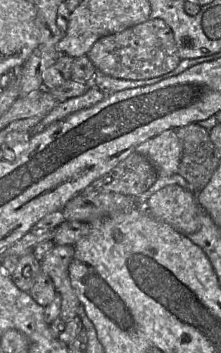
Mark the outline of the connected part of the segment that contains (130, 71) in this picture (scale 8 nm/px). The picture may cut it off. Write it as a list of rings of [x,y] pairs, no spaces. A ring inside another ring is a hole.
[[[149,19],[122,32],[98,39],[86,54],[96,70],[120,79],[142,80],[164,75],[175,69],[181,59],[174,35],[162,19]]]

